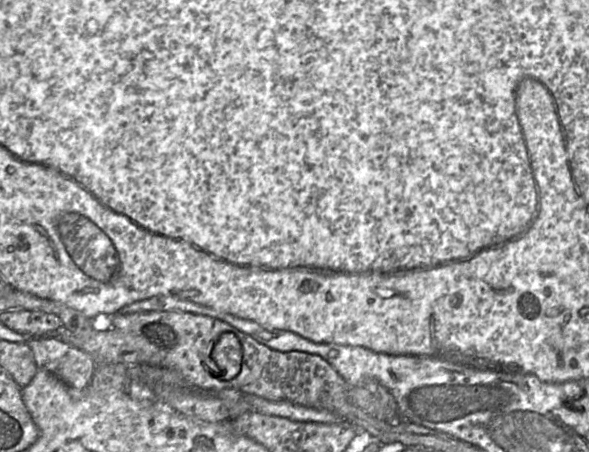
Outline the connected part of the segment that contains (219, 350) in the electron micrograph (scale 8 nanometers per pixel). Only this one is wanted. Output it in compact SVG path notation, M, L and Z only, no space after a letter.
M231 333L221 334L213 345L210 359L217 371L212 374L216 380L231 380L240 370L241 344Z

